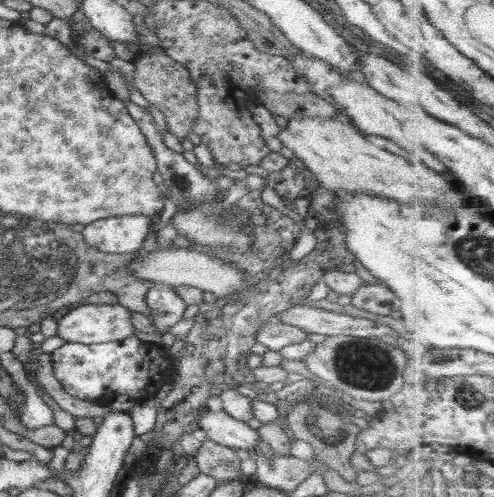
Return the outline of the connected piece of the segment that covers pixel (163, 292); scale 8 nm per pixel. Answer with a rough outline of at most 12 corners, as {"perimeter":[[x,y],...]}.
{"perimeter":[[154,285],[145,300],[162,334],[185,315],[187,305],[172,288]]}

